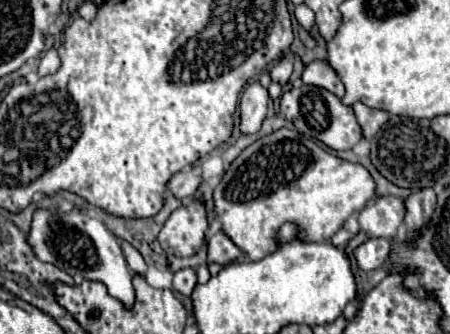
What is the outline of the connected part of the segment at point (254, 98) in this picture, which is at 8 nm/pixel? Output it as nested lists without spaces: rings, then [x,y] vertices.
[[[258,82],[250,84],[242,98],[240,98],[240,132],[242,134],[256,134],[266,118],[268,108],[268,90],[262,88]]]

